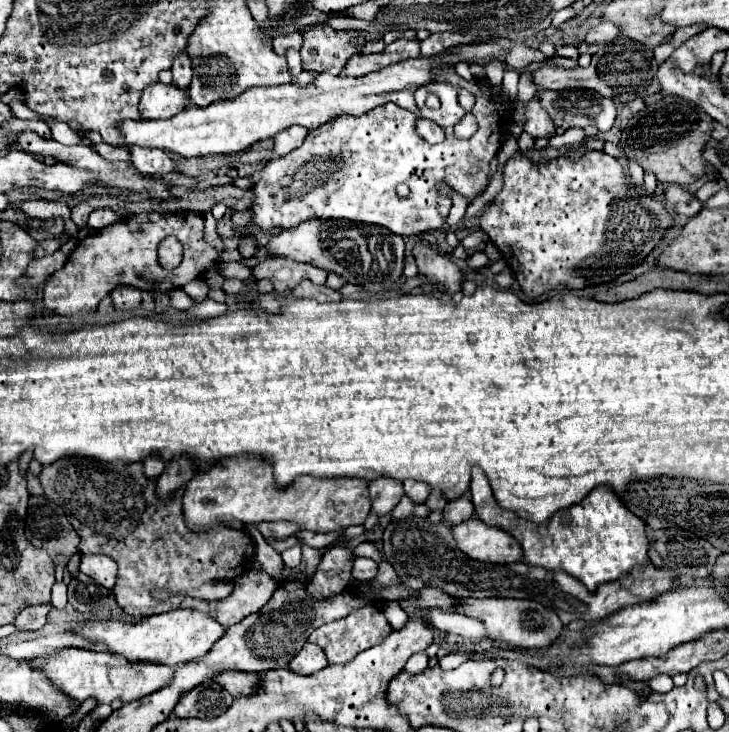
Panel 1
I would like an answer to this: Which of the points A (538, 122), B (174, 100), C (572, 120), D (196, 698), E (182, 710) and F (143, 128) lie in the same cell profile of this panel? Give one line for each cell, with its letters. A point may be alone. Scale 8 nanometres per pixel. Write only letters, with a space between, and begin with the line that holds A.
A
B
C
D E
F

